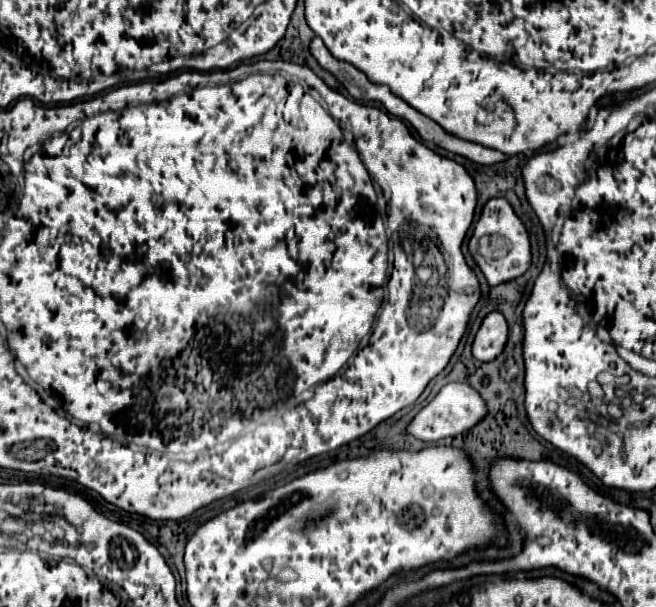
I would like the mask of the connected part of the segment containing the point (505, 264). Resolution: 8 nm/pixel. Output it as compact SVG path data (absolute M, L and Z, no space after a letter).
M491 198L487 202L475 226L473 238L469 240L469 252L473 254L475 262L479 264L481 272L485 274L491 286L515 280L529 270L533 260L529 232L525 224L519 220L519 216L513 212L513 206L509 204L507 198Z

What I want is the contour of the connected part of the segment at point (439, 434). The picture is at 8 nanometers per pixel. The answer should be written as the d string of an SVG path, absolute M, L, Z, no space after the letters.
M451 382L447 386L441 388L441 392L413 418L413 422L409 424L409 434L425 440L425 442L437 442L443 440L447 436L457 436L463 434L467 430L471 430L475 424L479 424L483 418L487 416L487 404L481 398L481 394L463 382Z

